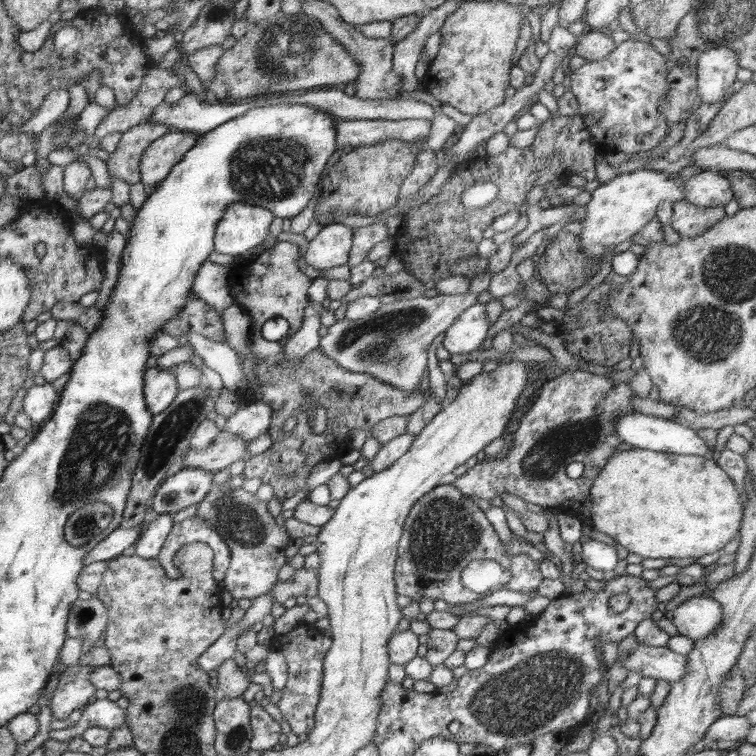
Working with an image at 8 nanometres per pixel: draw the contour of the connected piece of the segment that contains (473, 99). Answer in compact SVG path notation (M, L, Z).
M499 1L464 2L453 14L450 14L441 27L442 43L438 56L429 62L427 73L422 80L424 90L442 105L450 105L461 113L476 117L488 110L502 106L510 80L510 68L514 64L518 30L524 14L518 5Z

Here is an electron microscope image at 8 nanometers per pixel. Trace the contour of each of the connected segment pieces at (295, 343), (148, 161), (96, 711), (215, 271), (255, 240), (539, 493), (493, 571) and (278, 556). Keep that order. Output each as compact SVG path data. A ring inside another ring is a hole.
M314 313L310 317L305 317L300 330L284 344L284 359L294 363L298 359L304 359L304 355L317 349L322 337L318 333L322 326L320 313Z
M174 131L166 133L155 140L142 153L141 182L156 187L166 176L174 164L178 164L184 154L197 142L199 136L194 132Z
M94 698L82 708L82 712L76 725L71 728L51 730L49 737L57 741L68 742L74 737L81 737L88 728L98 726L112 732L114 728L125 725L125 710L107 698Z
M206 261L198 270L198 276L194 277L194 294L214 306L220 318L222 318L224 309L234 304L229 284L232 270L229 265Z
M233 202L225 210L216 230L216 250L232 257L243 257L244 252L262 244L268 236L274 213L252 203Z
M577 369L544 378L537 387L532 407L512 431L513 448L504 459L482 462L451 482L462 495L490 501L508 492L524 503L557 509L570 516L590 520L589 490L622 438L614 432L618 415L634 411L634 390L628 382L616 384L612 378ZM572 462L584 463L581 478L568 478L566 467Z
M474 559L462 569L461 584L472 593L486 595L498 586L511 582L511 572L498 562L488 559Z
M229 482L222 485L214 485L213 488L206 494L206 497L197 504L198 513L196 516L203 518L209 523L211 528L215 528L222 539L226 541L231 552L231 562L229 570L225 575L223 586L226 586L227 593L232 599L250 599L268 595L272 588L279 582L278 571L284 562L286 562L286 550L290 544L291 538L286 533L284 527L278 526L271 513L267 510L266 502L260 501L255 494L246 492L243 489L231 490Z

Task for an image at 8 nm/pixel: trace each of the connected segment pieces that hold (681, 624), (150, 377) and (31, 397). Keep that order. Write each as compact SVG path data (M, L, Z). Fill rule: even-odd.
M697 595L682 602L674 612L678 632L693 641L704 638L722 625L722 606L711 598Z
M155 365L150 370L146 370L145 394L153 416L165 412L178 394L173 368L164 369Z
M52 383L33 385L22 400L22 410L38 428L53 416L53 410L57 408L56 404L60 401L60 396Z

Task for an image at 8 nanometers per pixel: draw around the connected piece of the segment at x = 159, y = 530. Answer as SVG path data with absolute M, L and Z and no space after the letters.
M160 514L156 520L147 523L136 541L135 554L145 559L158 558L158 553L174 524L173 514Z

